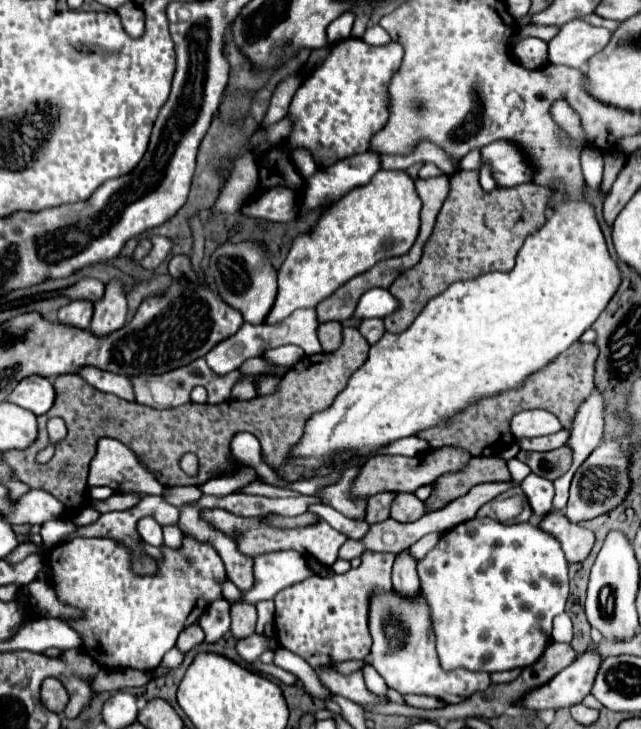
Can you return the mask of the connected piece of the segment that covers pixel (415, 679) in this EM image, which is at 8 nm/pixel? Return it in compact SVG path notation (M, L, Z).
M394 590L374 594L370 598L368 620L374 640L370 662L386 684L400 694L426 694L448 704L458 704L492 684L488 672L466 672L466 668L446 672L440 668L438 652L434 648L434 632L430 632L430 610L426 608L426 600L422 600L422 592L414 596L414 600L402 600Z

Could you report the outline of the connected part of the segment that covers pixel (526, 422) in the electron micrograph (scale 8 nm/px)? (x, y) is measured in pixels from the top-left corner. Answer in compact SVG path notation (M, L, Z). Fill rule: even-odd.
M528 410L520 412L512 418L510 430L516 440L520 438L534 438L534 436L544 436L544 434L554 434L563 427L559 420L556 420L550 412L546 410Z

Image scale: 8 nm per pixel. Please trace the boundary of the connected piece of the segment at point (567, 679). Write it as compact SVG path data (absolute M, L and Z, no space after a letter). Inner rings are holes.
M588 644L588 648L570 666L556 674L548 684L528 692L520 704L530 710L558 710L582 702L582 698L590 694L602 660L604 658L598 652L598 644Z

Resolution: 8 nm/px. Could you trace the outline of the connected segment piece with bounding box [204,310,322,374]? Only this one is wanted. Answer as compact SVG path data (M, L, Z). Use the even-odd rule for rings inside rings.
M314 310L292 312L284 322L278 322L278 324L272 324L272 326L244 322L242 328L234 336L218 342L204 358L206 358L208 366L216 374L228 374L232 370L238 370L244 360L248 360L252 356L262 356L266 350L272 350L272 348L284 346L284 344L298 344L298 346L304 348L306 354L318 354L318 352L322 352L322 346L320 346L316 330L318 330L318 320L316 320L316 312Z

